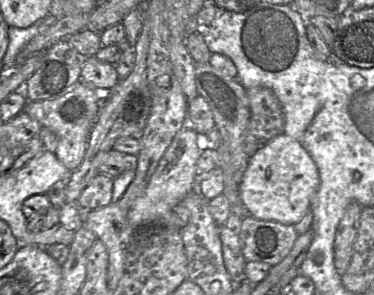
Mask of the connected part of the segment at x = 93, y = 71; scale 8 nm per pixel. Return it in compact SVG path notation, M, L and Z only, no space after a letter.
M96 56L84 58L80 81L103 93L113 88L120 80L115 65L100 61Z

